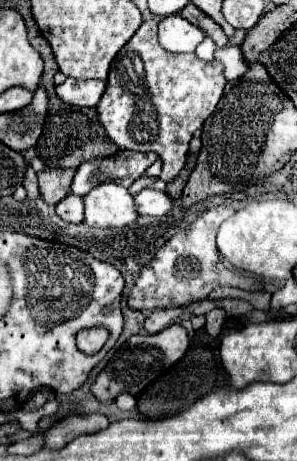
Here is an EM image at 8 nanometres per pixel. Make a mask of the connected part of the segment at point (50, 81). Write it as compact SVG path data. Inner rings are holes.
M38 35L36 39L32 39L32 47L42 55L44 59L44 73L42 73L42 87L48 93L48 117L46 117L46 125L44 131L36 143L36 157L42 159L42 163L52 169L52 167L60 167L60 169L76 169L78 165L92 161L92 159L102 159L102 157L112 157L116 153L116 147L112 147L112 143L106 141L104 131L98 123L98 113L94 107L68 107L64 103L60 103L60 99L56 99L56 91L54 91L54 75L58 71L54 55L50 51L50 45L46 43L46 39L42 35Z

